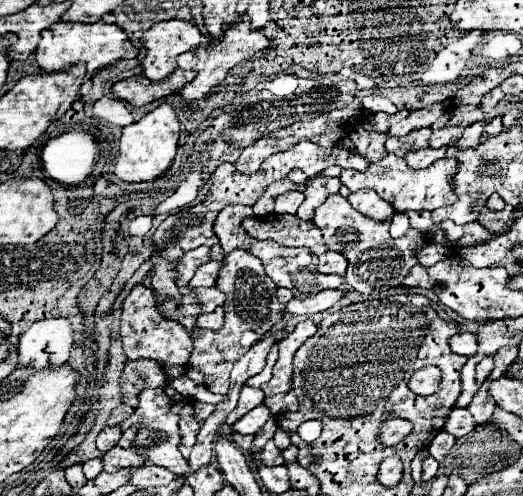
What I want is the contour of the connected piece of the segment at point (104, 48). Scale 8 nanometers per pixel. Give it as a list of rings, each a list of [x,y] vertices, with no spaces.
[[[103,20],[93,24],[79,24],[79,22],[55,22],[47,30],[41,32],[41,42],[35,50],[35,60],[43,72],[59,72],[67,70],[77,62],[87,64],[87,72],[93,74],[109,64],[115,64],[123,58],[137,58],[139,50],[131,44],[123,28],[117,24],[107,24]]]

